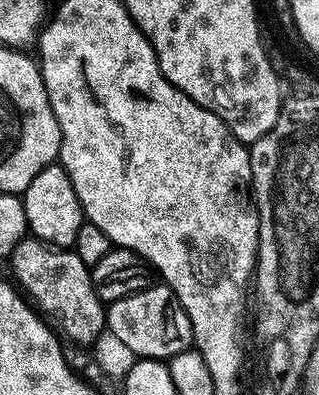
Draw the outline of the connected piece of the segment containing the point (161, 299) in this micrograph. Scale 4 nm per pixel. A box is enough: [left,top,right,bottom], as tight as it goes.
[105,285,193,361]

